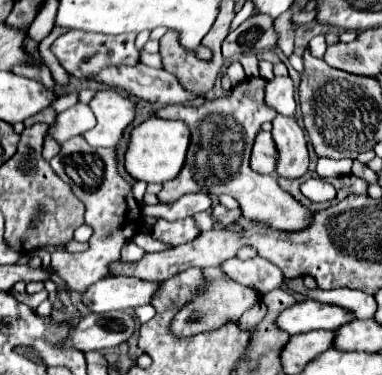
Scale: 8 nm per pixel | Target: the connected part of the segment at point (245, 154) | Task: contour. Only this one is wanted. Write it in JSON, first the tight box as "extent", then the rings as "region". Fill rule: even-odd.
{"extent":[156,78,314,232],"region":[[[244,78],[222,98],[198,106],[172,104],[156,110],[156,116],[160,118],[184,120],[192,132],[190,156],[186,156],[182,172],[174,180],[162,184],[162,190],[158,192],[160,202],[174,202],[188,192],[212,192],[216,196],[230,194],[240,202],[242,214],[246,218],[256,220],[274,230],[298,232],[304,230],[308,222],[312,222],[314,212],[300,204],[292,194],[284,192],[278,186],[276,176],[262,176],[250,168],[250,150],[254,138],[260,132],[260,126],[276,116],[276,112],[272,112],[264,104],[264,84],[264,78]]]}

